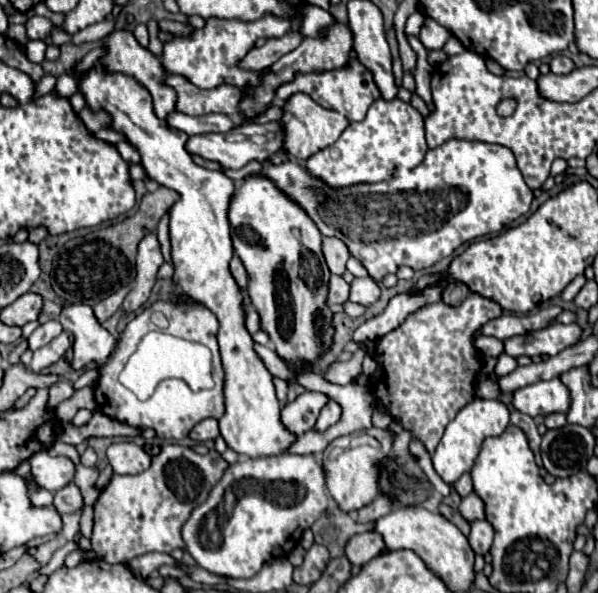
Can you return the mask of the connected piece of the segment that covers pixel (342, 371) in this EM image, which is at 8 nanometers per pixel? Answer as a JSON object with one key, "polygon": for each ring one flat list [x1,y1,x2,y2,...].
{"polygon":[[359,347,347,363,341,363,341,361,333,363,333,365,327,369,325,379,327,379,329,383,337,383,337,385,347,385,347,383,351,383,357,375,362,373,362,363,365,356,366,352,363,348]]}

